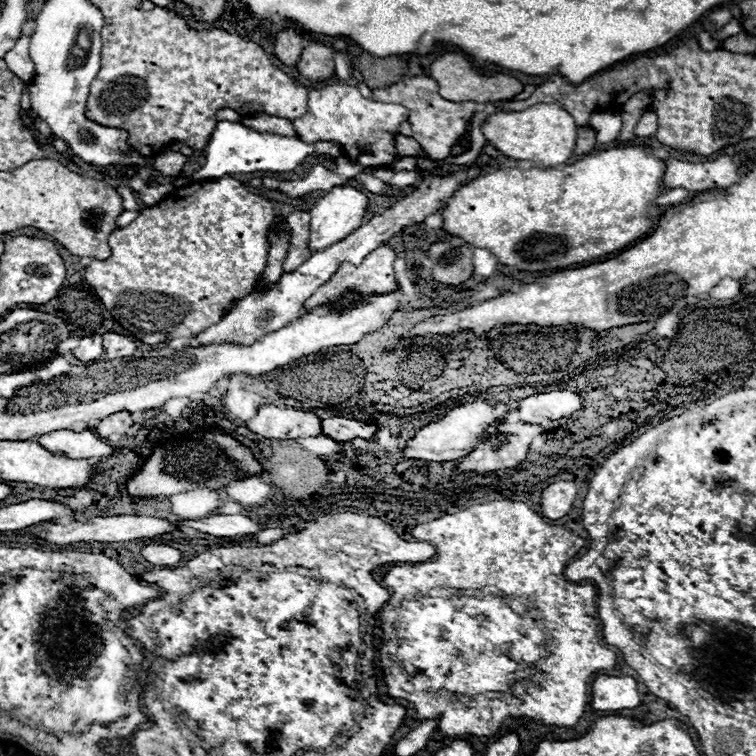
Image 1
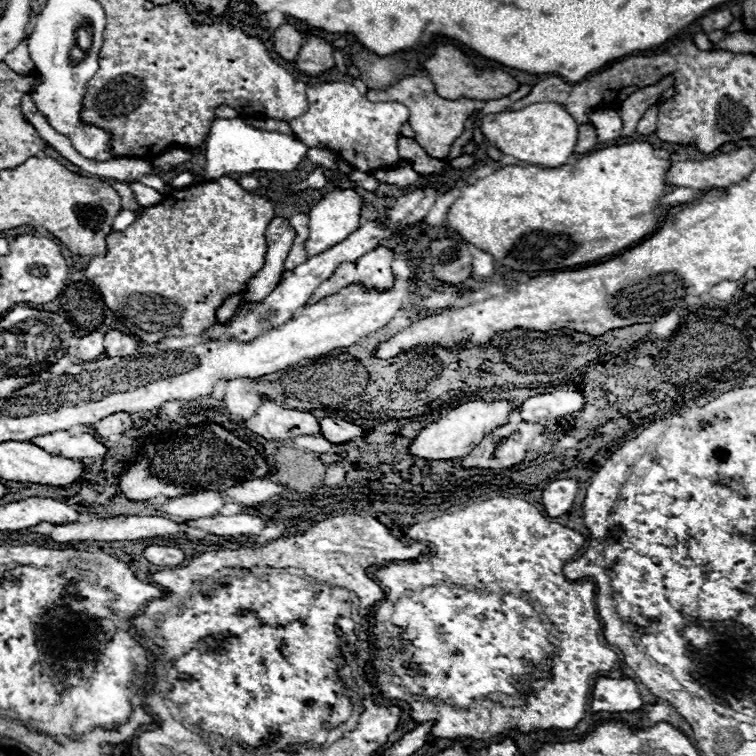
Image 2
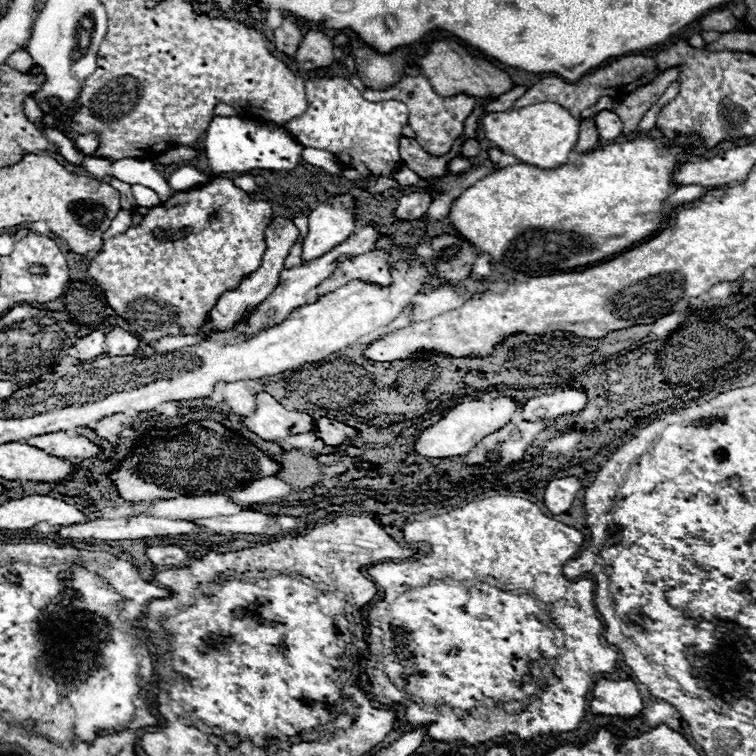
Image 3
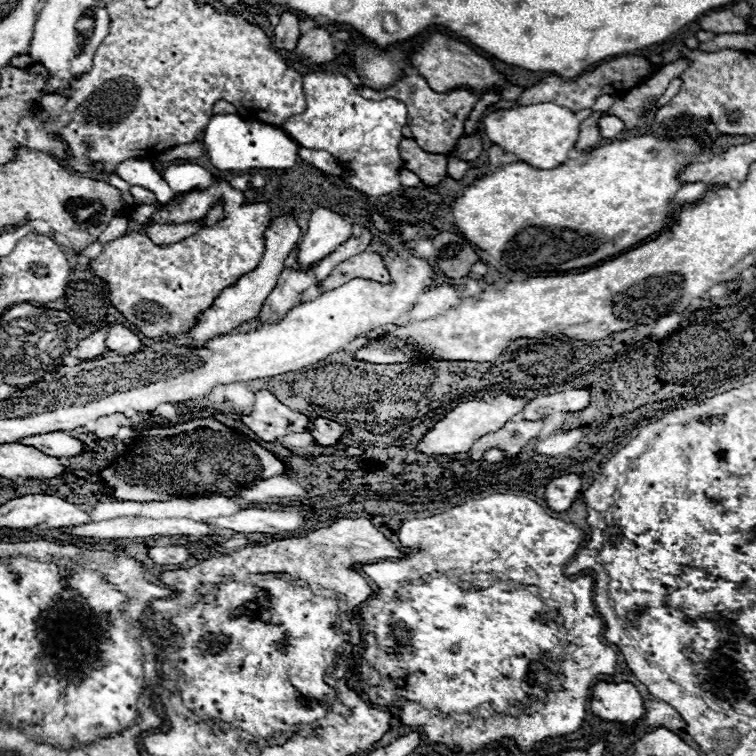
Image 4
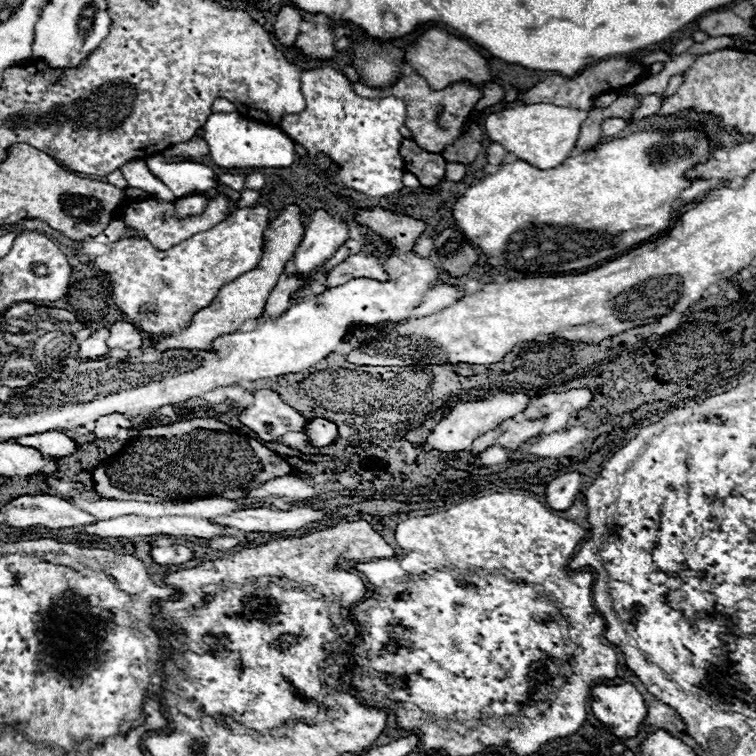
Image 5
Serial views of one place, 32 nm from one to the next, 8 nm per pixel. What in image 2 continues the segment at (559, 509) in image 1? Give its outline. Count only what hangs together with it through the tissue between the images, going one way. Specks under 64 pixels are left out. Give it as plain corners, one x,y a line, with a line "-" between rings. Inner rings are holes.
574,478
550,482
542,494
542,504
544,504
548,516
556,518
556,516
566,514
572,508
576,492
578,492
578,482

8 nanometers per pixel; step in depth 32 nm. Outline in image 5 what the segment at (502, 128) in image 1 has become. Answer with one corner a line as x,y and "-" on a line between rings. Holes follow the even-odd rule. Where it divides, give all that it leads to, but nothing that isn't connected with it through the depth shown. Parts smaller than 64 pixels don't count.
530,104
494,112
486,116
484,128
490,140
500,142
508,152
516,154
520,160
530,162
540,170
550,170
564,164
570,158
570,152
576,146
580,126
586,120
588,112
578,112
572,108
562,108
554,104

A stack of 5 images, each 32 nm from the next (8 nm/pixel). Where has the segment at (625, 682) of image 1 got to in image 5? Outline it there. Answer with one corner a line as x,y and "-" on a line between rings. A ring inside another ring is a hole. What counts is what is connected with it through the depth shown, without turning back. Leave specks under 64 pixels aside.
632,684
594,686
590,706
594,716
620,740
636,736
646,718
644,698

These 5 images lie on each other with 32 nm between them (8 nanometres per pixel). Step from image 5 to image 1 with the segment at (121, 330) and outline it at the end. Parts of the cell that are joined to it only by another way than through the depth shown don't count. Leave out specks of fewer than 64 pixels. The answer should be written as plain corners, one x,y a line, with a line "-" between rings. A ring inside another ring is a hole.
116,332
104,334
104,358
128,358
134,354
134,350
136,344
128,336

